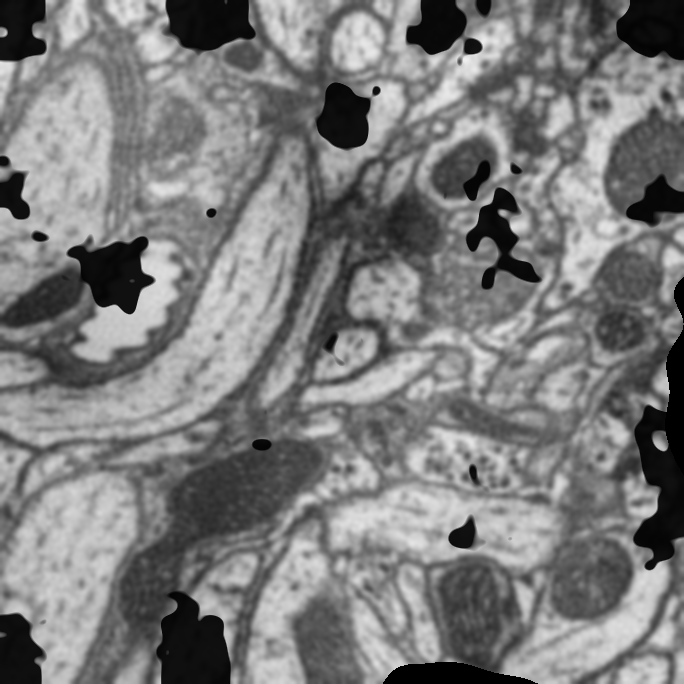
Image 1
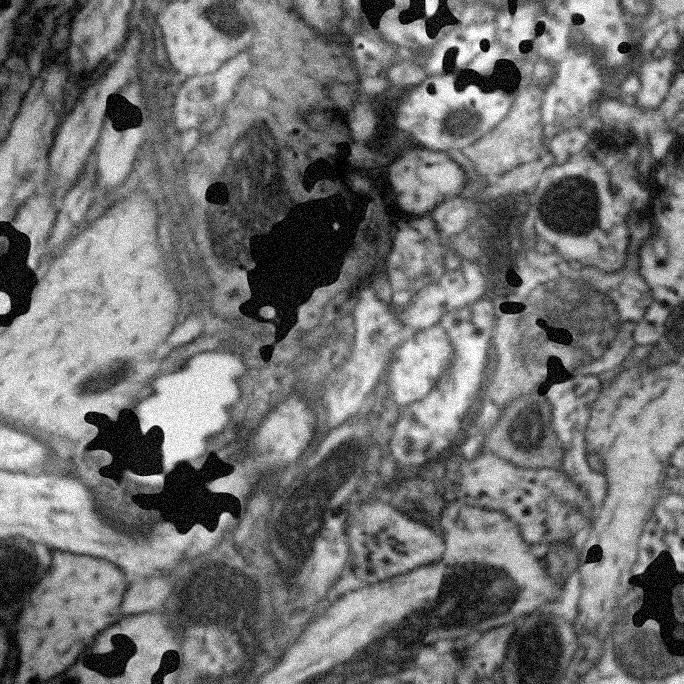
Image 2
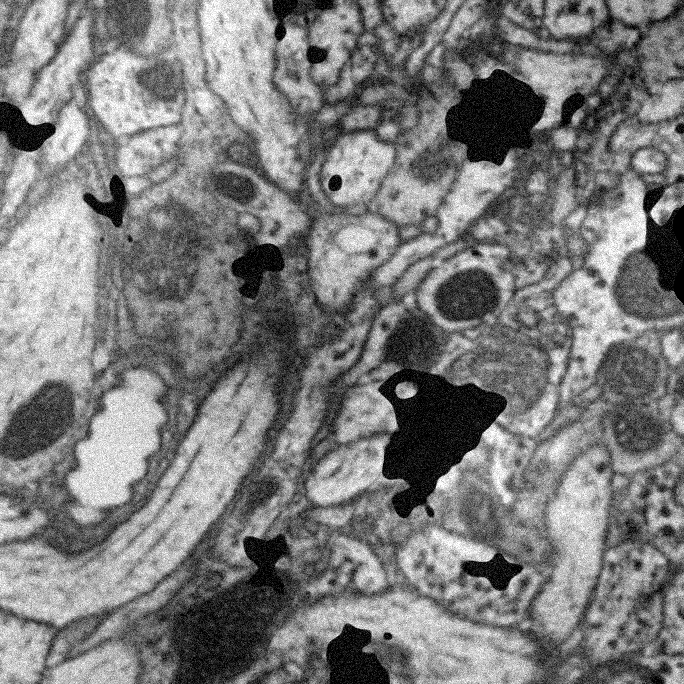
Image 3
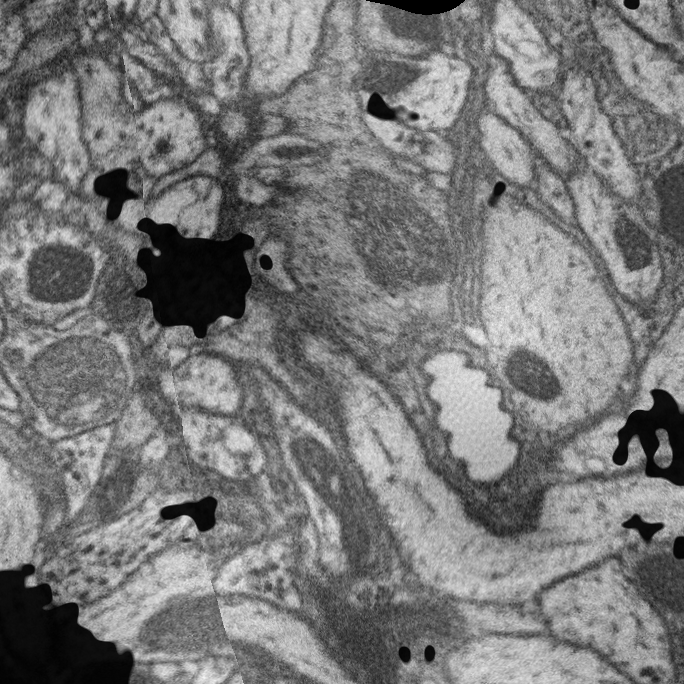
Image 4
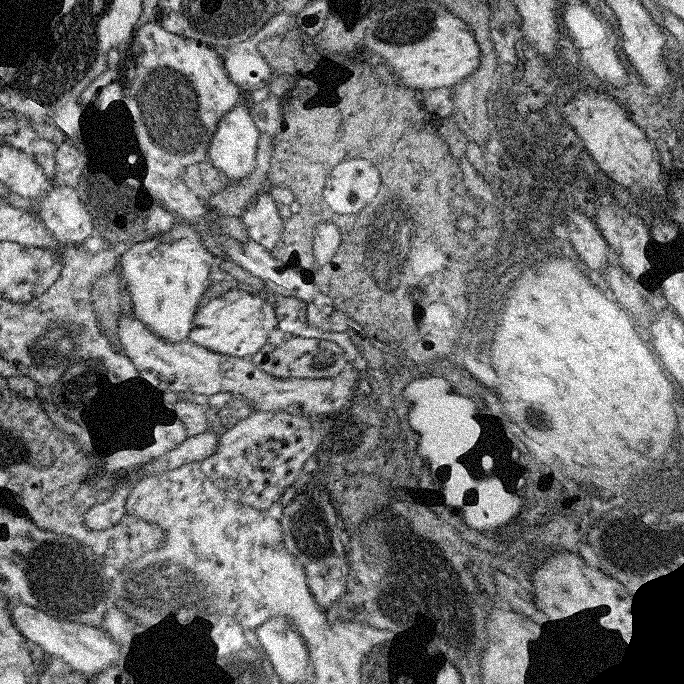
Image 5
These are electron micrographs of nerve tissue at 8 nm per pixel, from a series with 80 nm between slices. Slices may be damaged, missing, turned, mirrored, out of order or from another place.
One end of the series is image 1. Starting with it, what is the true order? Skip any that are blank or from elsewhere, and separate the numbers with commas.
1, 3, 4, 2, 5

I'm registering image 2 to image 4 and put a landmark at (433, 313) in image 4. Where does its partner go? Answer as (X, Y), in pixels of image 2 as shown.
(240, 293)

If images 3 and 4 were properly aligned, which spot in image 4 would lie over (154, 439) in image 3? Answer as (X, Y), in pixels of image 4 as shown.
(429, 394)

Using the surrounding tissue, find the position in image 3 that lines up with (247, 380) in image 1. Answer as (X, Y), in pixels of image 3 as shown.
(235, 503)

